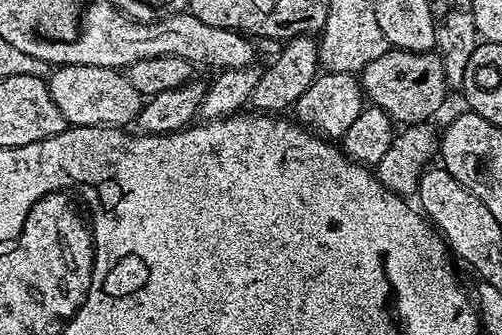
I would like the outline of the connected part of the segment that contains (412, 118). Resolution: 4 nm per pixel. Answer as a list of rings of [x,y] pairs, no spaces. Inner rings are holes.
[[[391,48],[361,71],[366,101],[386,111],[396,124],[423,124],[438,112],[449,95],[445,70],[438,53]]]

